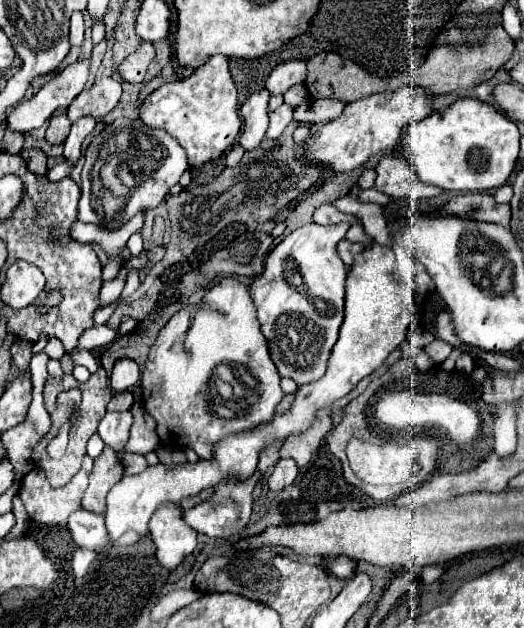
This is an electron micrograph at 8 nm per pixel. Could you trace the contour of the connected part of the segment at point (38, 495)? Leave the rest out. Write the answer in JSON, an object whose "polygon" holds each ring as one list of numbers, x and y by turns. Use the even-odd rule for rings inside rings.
{"polygon":[[86,454,84,456,84,464,80,468,80,472,72,478,70,486,62,486,62,488,52,488,48,486,48,480,44,476,44,470,40,468,34,468,32,472,28,472,24,478,22,478,22,484,20,484,20,500,28,512,28,516,34,520,34,522,40,522,40,524,58,524,58,526,64,526,68,516,80,508,80,500,82,500,82,494,88,486,88,474,92,470,92,458]]}

